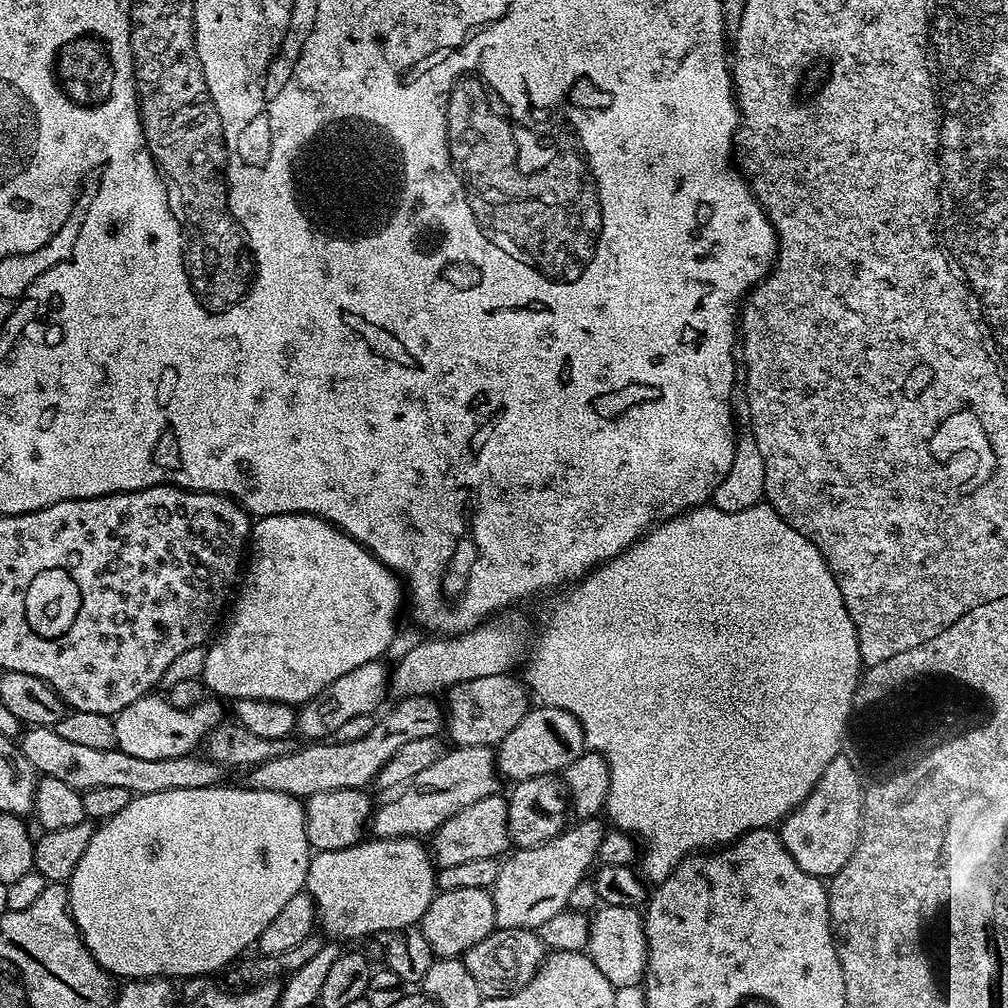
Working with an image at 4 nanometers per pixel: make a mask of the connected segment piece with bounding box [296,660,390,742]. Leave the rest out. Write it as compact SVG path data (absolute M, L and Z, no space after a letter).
M372 660L369 663L342 674L341 678L332 682L321 694L303 705L296 717L297 733L303 735L307 741L320 742L329 739L343 723L350 718L356 718L361 714L373 715L375 709L388 696L390 686L389 669L383 665L383 661Z

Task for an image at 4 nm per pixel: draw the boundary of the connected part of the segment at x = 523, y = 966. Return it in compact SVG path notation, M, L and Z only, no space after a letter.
M497 928L476 946L470 946L462 957L470 978L478 985L481 997L502 998L522 990L546 959L546 947L530 928Z

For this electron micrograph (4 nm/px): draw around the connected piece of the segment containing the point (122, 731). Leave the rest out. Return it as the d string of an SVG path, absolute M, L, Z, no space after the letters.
M149 694L130 702L117 712L112 725L116 735L116 747L134 758L178 758L197 751L210 734L220 727L226 716L226 708L216 698L205 698L193 708L176 709L163 695Z

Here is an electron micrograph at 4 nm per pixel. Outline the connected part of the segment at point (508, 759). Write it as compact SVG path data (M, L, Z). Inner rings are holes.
M536 706L518 722L518 726L514 726L514 730L510 730L510 734L506 734L506 738L502 738L495 749L496 766L505 781L519 782L538 774L563 773L585 751L584 730L574 714Z

